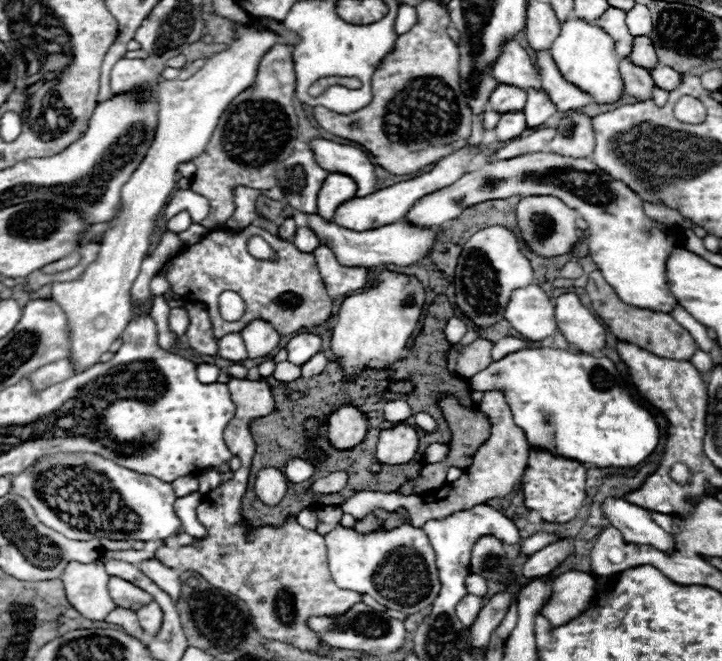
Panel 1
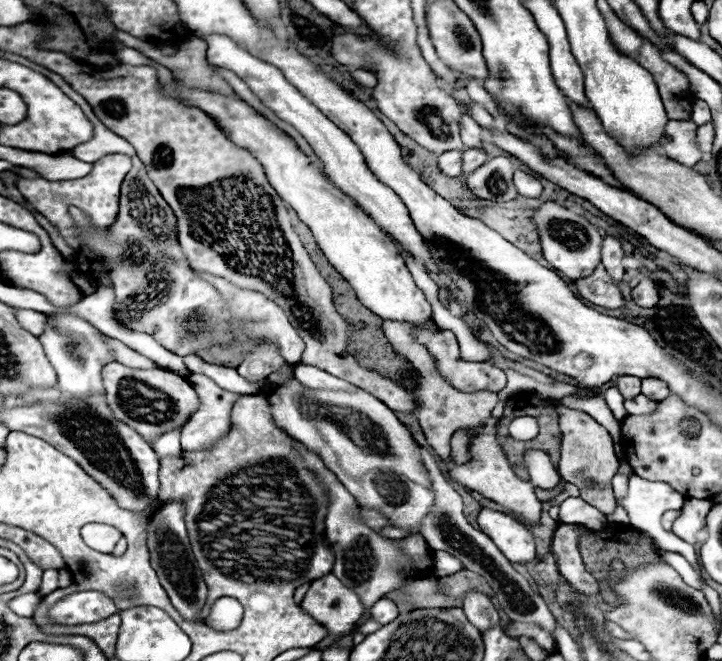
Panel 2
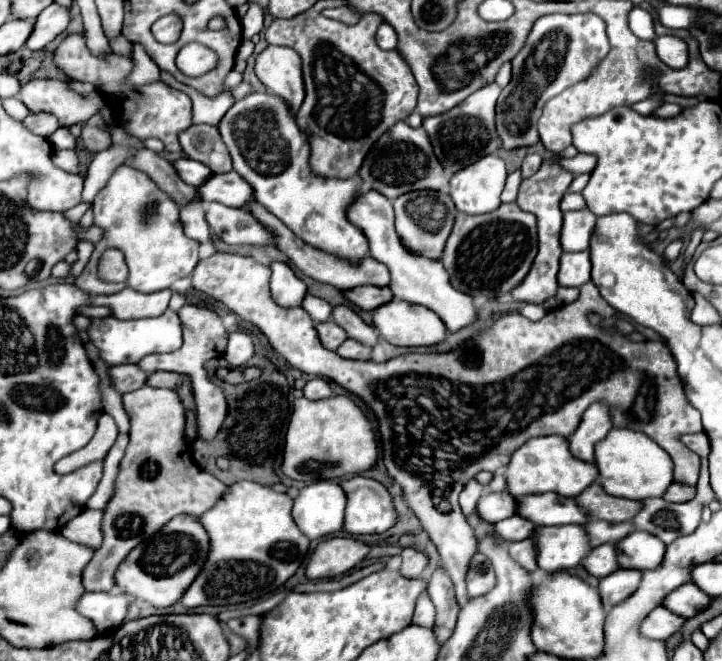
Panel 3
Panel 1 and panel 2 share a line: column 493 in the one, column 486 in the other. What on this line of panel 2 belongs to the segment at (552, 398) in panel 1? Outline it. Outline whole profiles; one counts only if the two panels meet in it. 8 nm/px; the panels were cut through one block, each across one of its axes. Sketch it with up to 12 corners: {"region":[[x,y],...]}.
{"region":[[422,330],[442,376],[462,392],[500,392],[506,374],[460,360],[452,332]]}

